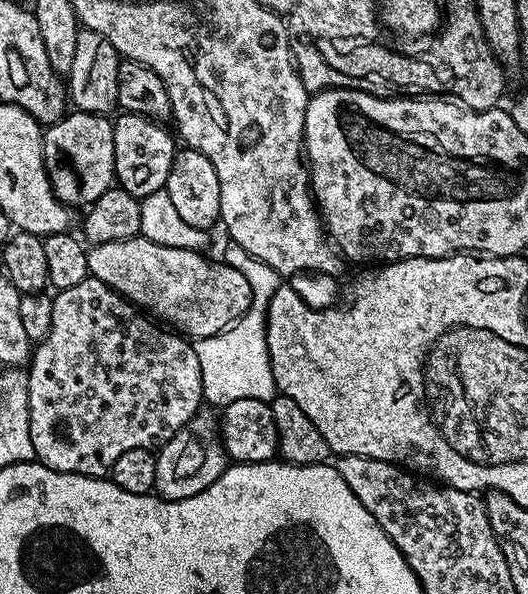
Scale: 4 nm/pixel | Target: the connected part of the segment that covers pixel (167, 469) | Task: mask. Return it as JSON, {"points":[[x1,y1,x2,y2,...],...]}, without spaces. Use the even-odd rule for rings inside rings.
{"points":[[201,409,170,441,159,448,156,457,155,490,166,499,185,499,202,493,226,469,224,445,220,442,217,416]]}

